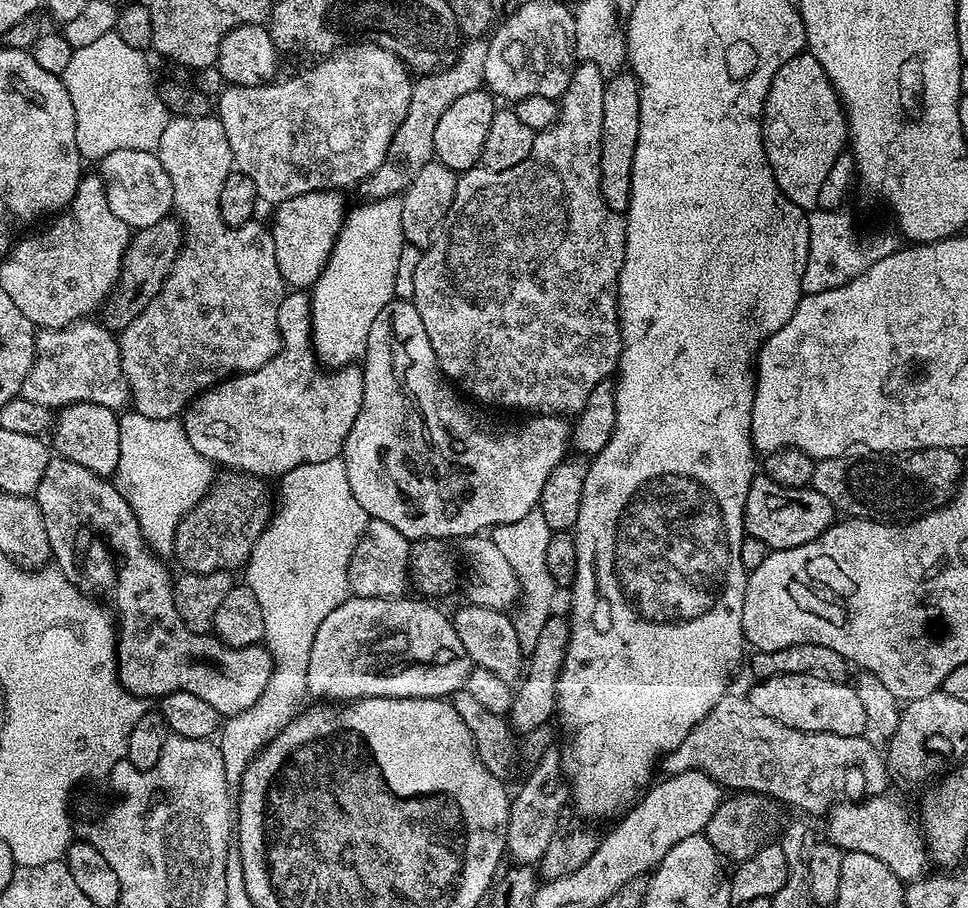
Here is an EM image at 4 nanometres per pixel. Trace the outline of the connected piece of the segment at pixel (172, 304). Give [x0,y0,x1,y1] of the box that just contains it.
[118,114,286,420]

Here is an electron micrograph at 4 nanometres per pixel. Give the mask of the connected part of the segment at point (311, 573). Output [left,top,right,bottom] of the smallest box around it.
[218,456,370,786]

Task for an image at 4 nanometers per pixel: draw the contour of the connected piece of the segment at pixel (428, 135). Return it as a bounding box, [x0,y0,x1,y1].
[362,38,488,200]

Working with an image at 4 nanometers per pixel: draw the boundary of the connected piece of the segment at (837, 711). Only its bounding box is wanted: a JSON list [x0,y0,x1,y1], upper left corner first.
[747,674,868,736]

